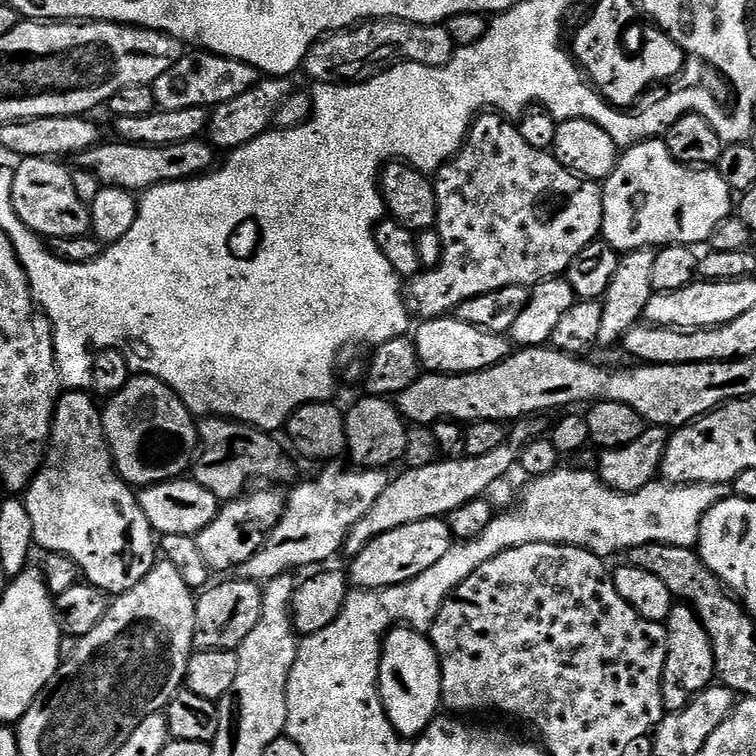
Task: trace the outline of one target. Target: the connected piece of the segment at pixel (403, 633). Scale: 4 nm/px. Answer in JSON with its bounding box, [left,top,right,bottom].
[380,626,442,738]

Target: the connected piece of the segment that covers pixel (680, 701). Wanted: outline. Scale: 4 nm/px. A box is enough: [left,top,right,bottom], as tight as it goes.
[662,602,717,712]

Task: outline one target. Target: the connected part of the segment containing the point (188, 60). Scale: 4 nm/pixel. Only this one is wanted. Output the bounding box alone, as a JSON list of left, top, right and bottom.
[151,50,262,111]

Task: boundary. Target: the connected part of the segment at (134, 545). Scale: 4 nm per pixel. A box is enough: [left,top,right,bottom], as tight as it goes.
[22,390,158,594]

